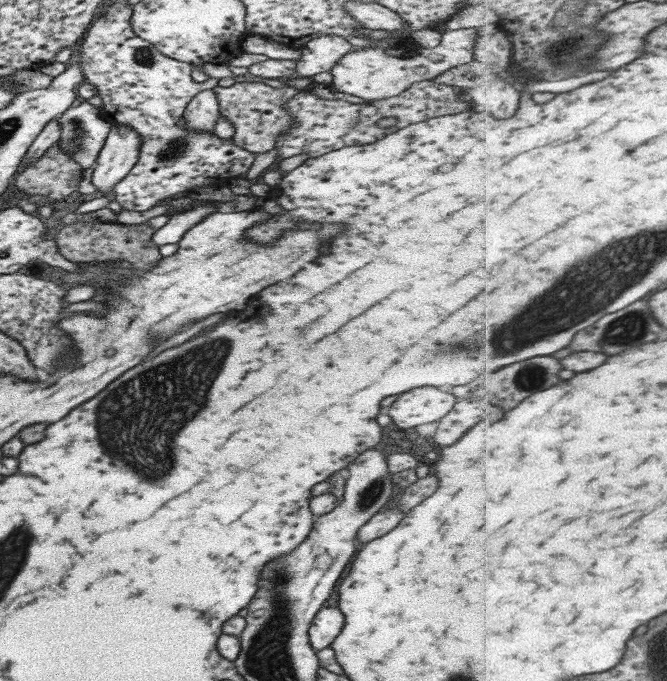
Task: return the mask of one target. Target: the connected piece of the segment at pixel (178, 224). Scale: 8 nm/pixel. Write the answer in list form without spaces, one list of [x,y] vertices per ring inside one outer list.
[[[198,202],[183,212],[173,213],[162,227],[154,231],[151,237],[152,244],[158,247],[162,244],[177,243],[184,232],[193,228],[193,224],[197,224],[197,220],[203,220],[205,214],[211,214],[216,210],[217,208],[211,204]]]

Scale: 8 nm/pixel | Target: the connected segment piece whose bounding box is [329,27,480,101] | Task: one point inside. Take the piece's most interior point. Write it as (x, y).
(367, 72)

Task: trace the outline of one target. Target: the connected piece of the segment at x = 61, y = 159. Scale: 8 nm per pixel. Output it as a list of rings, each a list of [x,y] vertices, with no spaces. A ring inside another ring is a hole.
[[[53,143],[36,162],[22,165],[10,183],[29,195],[59,200],[77,192],[82,170]]]

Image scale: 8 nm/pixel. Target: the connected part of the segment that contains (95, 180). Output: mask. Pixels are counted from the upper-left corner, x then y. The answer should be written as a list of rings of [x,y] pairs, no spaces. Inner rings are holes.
[[[110,125],[91,172],[91,182],[101,192],[96,194],[97,197],[111,191],[113,184],[131,170],[137,162],[141,141],[131,127]]]

